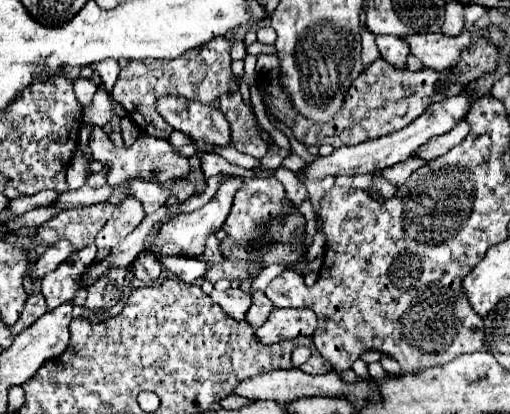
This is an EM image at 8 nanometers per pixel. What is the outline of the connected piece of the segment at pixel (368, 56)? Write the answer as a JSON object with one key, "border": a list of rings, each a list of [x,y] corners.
{"border":[[[361,28],[361,38],[363,38],[363,54],[361,54],[361,62],[363,62],[363,70],[373,64],[375,60],[379,60],[379,52],[375,46],[375,36],[371,32],[367,32],[365,28]]]}

